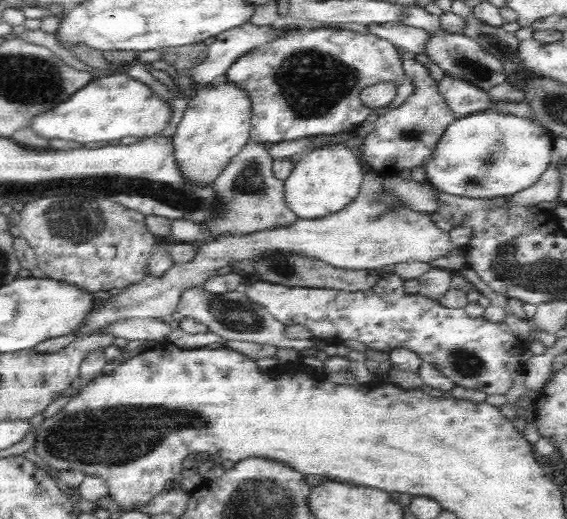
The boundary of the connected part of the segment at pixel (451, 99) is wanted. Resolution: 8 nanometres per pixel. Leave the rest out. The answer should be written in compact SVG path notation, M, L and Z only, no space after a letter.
M445 75L439 80L438 92L459 119L481 113L491 106L490 96L485 91L453 75Z

